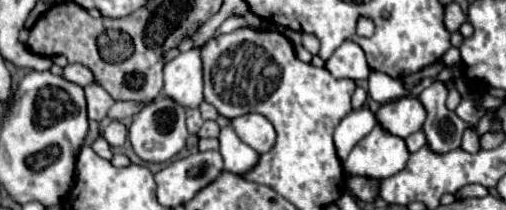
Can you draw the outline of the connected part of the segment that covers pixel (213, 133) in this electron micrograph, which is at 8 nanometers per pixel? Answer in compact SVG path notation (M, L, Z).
M206 120L204 126L200 128L198 136L200 138L218 138L218 132L220 132L220 126L214 120Z

